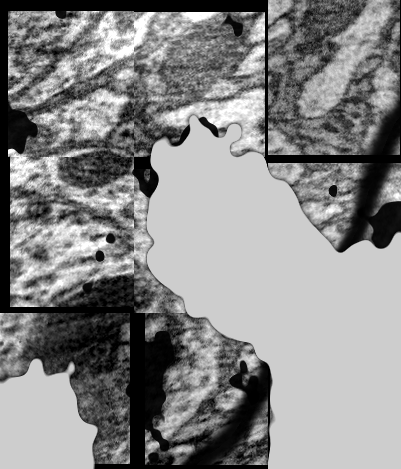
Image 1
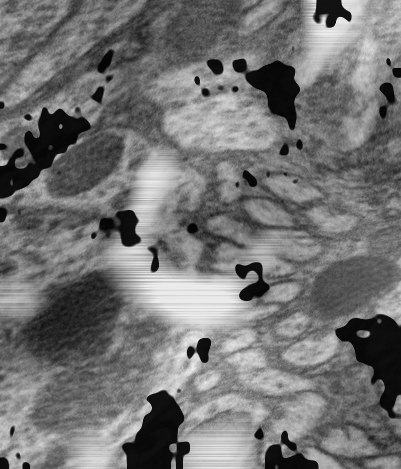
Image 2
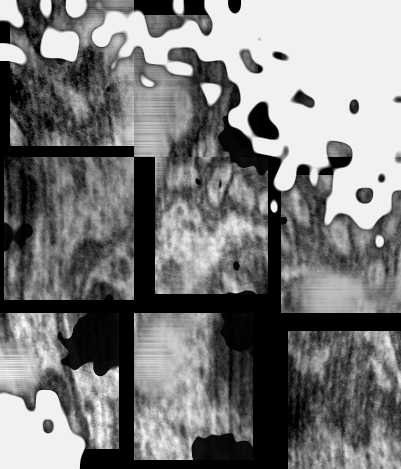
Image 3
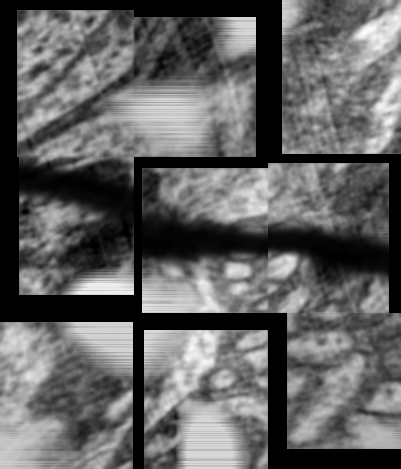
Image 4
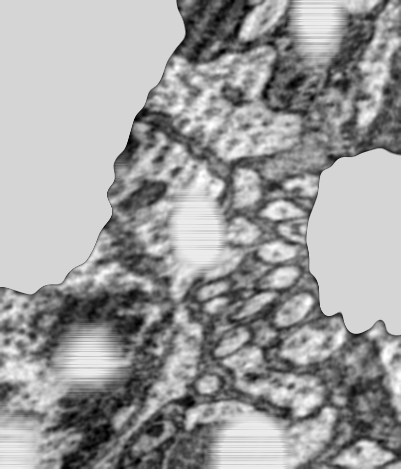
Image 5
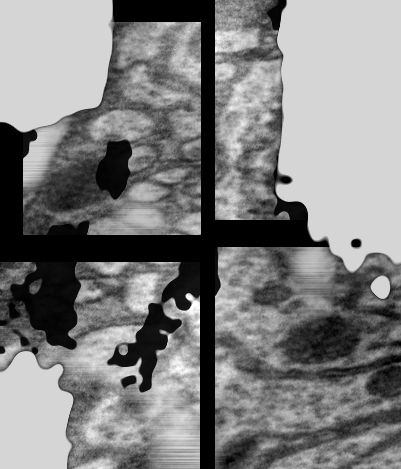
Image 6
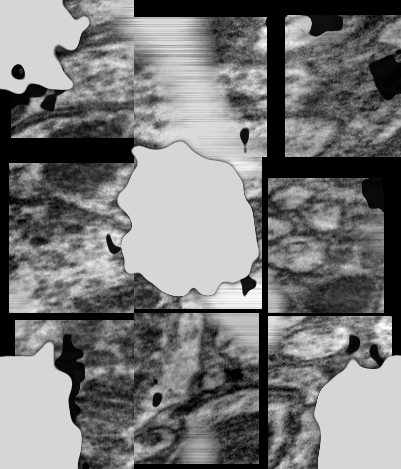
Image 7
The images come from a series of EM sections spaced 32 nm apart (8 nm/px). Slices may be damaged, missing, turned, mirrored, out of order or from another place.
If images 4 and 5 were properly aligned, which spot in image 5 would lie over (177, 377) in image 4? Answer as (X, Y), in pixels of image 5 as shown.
(159, 388)

